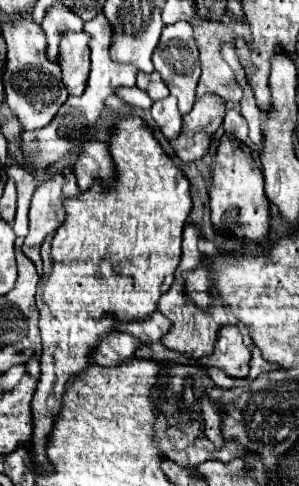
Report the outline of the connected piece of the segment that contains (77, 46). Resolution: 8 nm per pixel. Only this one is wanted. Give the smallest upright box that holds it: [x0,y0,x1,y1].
[60,30,90,96]

